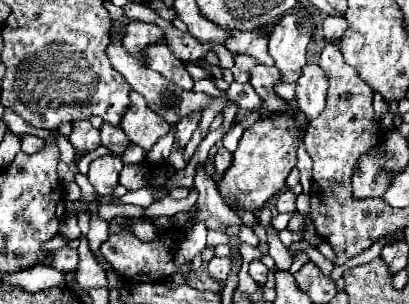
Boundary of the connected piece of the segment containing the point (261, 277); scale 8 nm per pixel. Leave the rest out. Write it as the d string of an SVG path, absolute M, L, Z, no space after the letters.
M252 261L250 263L250 277L262 287L266 283L266 273L268 273L268 267L262 263L262 261Z

